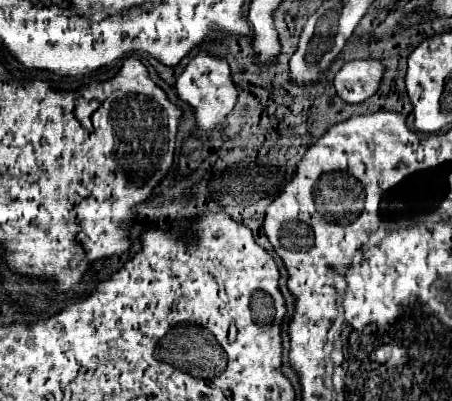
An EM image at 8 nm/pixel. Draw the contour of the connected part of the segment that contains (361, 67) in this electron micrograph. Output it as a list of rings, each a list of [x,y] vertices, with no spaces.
[[[374,59],[346,61],[334,77],[336,93],[346,103],[362,103],[376,93],[384,67]]]

